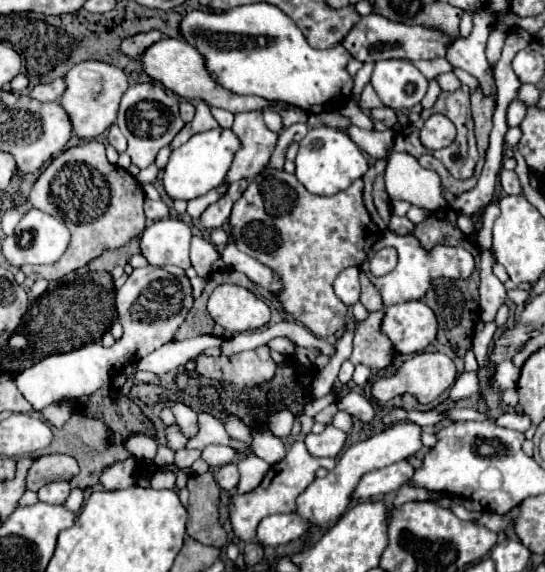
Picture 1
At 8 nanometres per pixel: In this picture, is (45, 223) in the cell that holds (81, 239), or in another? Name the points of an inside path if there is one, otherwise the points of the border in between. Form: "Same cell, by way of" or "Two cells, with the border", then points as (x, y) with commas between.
Two cells, with the border (21, 269), (24, 265), (49, 265), (55, 263), (64, 255), (71, 241), (71, 233), (64, 222), (56, 219), (50, 213), (30, 206)

